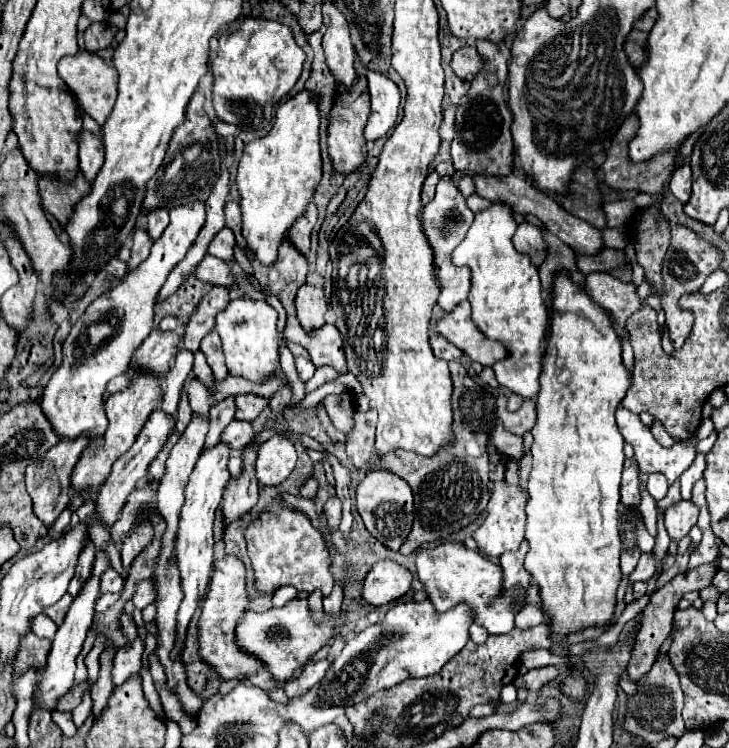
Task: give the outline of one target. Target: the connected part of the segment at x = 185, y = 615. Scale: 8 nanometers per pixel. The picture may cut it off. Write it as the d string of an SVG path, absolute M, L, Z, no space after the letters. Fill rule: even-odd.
M217 442L213 448L205 448L199 454L199 460L195 464L195 470L189 478L189 484L185 488L185 506L181 508L181 520L179 520L179 532L177 532L177 562L179 562L179 572L181 572L181 586L185 592L183 604L177 614L177 646L175 650L179 652L183 648L187 624L199 604L199 600L205 594L207 582L211 578L213 570L213 520L215 520L215 510L219 508L223 494L227 490L227 482L231 480L229 472L229 446L225 442Z

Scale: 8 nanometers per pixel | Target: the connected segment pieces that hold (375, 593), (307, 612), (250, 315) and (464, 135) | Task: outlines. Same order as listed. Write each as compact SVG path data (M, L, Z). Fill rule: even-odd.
M381 560L365 576L363 598L373 606L399 602L411 590L411 582L413 574L405 566L393 560Z
M293 598L289 604L285 604L283 608L271 608L263 614L257 612L247 612L239 624L237 624L237 644L257 656L259 660L263 660L269 668L269 672L273 674L273 678L277 682L285 682L293 676L295 670L303 668L309 658L319 652L331 638L337 638L341 628L345 626L345 618L347 614L341 612L339 616L329 616L325 614L325 618L321 622L315 622L313 612L307 604L307 598Z
M237 298L217 314L215 328L223 342L225 362L231 374L245 376L253 382L263 382L279 368L279 340L277 340L277 310L265 300Z
M487 40L477 42L477 50L483 58L483 68L471 80L465 100L457 106L451 160L455 170L465 170L471 174L507 176L509 172L513 172L513 140L509 134L513 116L505 104L503 90L507 82L507 62L511 54L505 44L497 46Z

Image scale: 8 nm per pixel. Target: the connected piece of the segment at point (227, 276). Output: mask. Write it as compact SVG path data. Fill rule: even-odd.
M209 254L195 268L195 276L205 284L209 284L209 282L211 284L225 284L225 286L237 284L237 278L231 274L229 266L223 260L219 260L215 256L209 256Z

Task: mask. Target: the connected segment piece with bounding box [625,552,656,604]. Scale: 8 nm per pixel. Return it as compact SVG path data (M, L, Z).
M654 553L641 554L637 568L629 574L629 588L627 588L627 594L625 594L625 602L627 602L627 604L633 602L633 584L637 581L647 582L653 576L655 571L656 562Z

